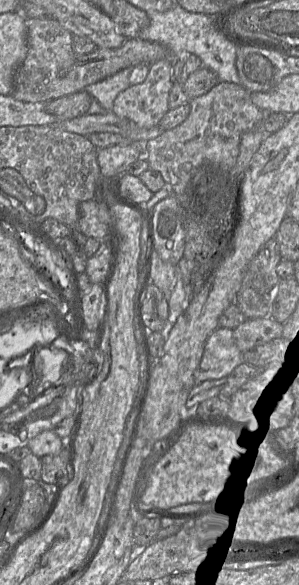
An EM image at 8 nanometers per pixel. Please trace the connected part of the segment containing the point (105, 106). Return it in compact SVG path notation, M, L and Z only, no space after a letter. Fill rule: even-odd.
M133 67L123 69L83 89L92 97L90 107L86 114L94 115L112 112L114 100L118 94L131 86L129 83L131 68Z

